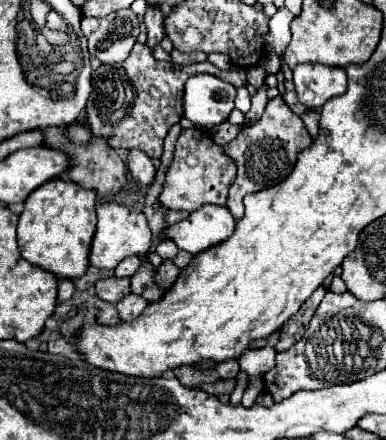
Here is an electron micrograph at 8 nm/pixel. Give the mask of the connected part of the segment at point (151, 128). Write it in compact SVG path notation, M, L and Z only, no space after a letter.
M135 44L129 58L119 64L103 64L93 72L93 92L87 100L87 120L93 136L103 138L111 148L139 148L149 158L159 160L163 154L163 138L169 128L183 116L183 86L195 74L207 73L242 87L247 84L243 68L228 71L215 68L211 62L181 66L175 62L157 62L145 44Z

